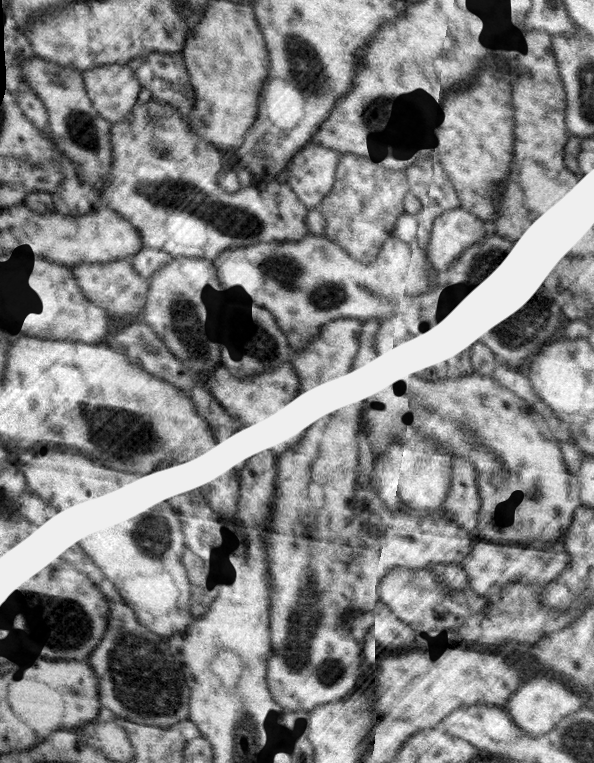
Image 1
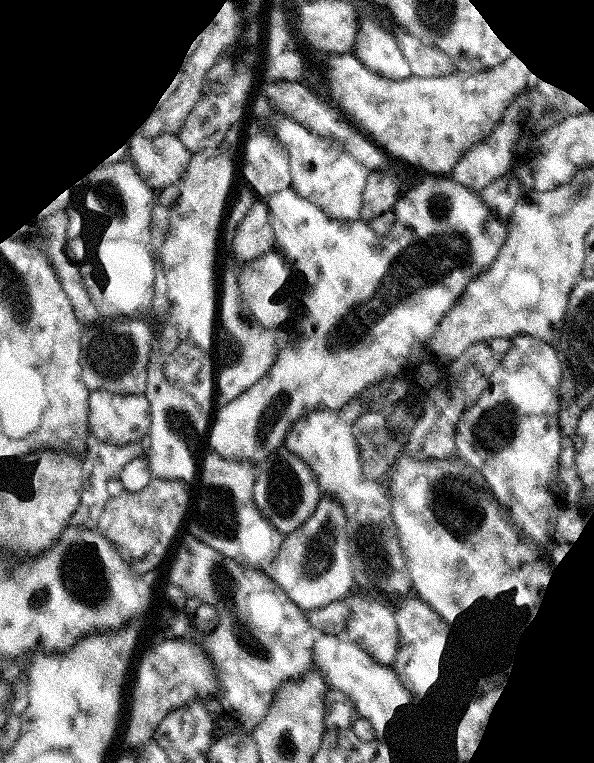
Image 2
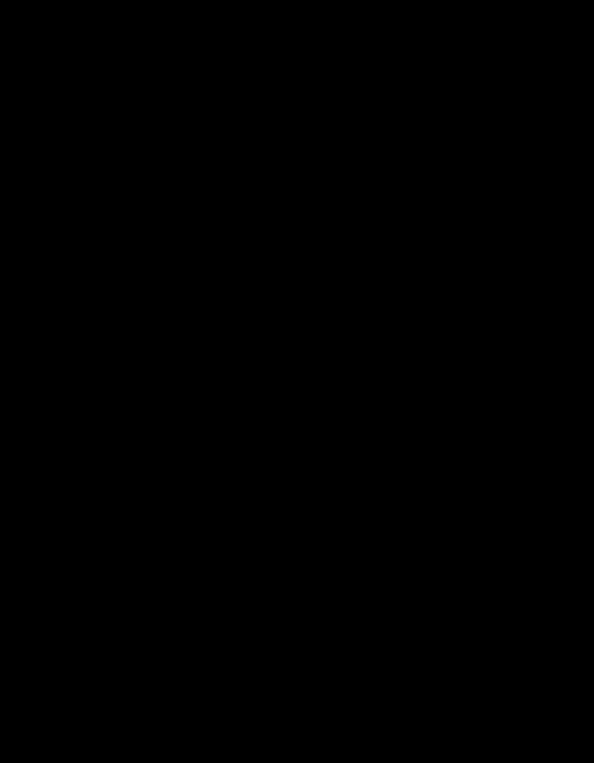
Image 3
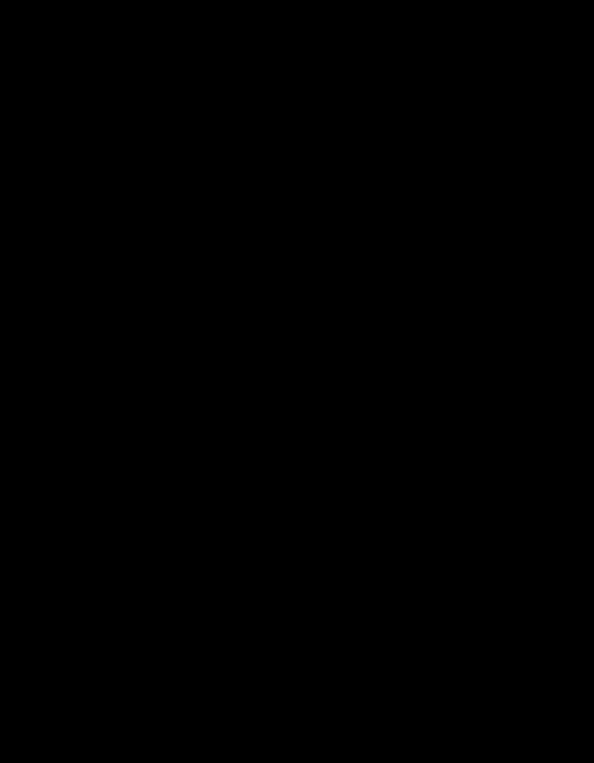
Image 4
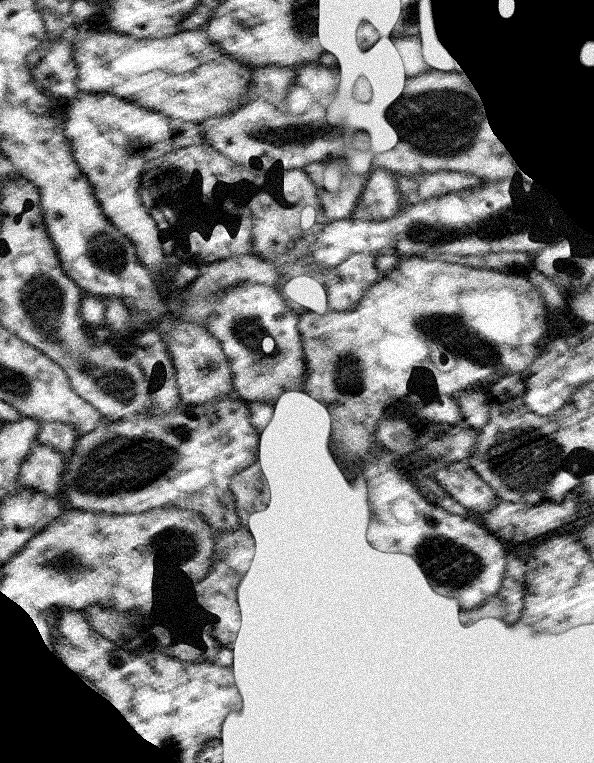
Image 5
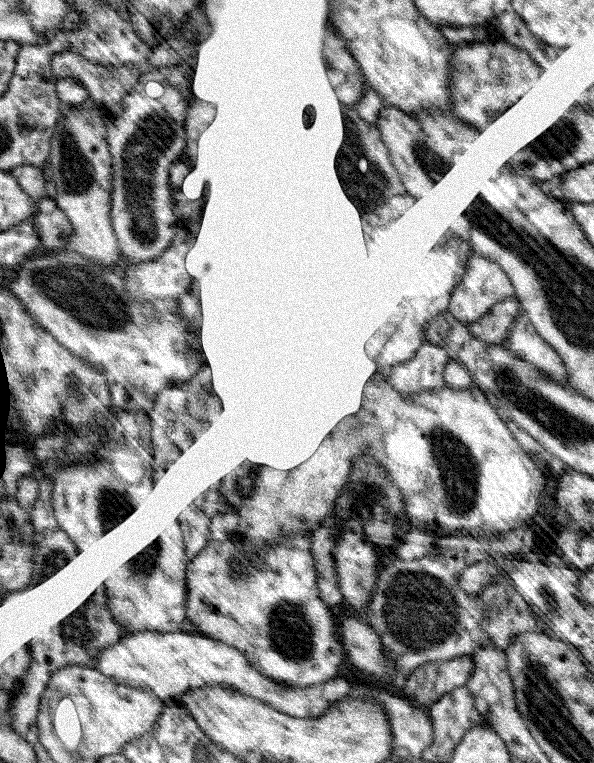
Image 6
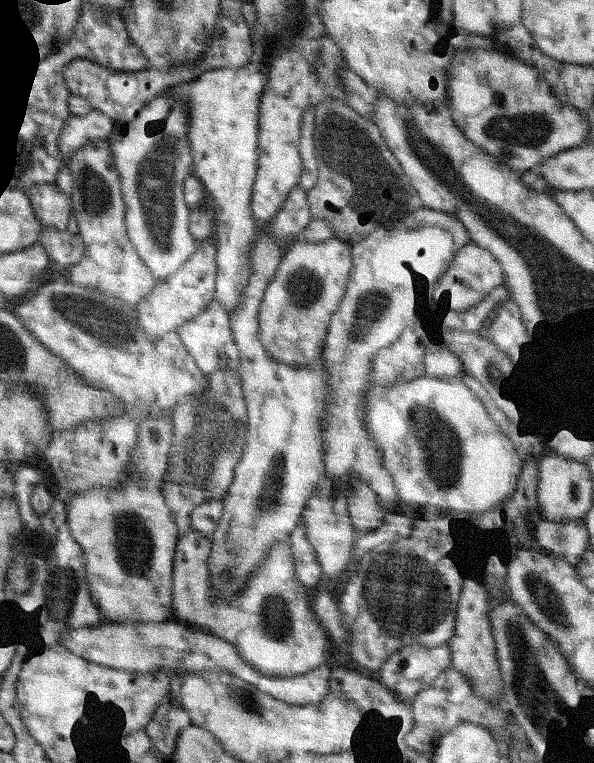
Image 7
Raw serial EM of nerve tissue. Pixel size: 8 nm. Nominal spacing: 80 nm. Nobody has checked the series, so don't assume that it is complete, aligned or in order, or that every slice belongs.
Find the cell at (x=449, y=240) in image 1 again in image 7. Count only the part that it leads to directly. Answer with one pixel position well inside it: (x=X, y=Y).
(x=475, y=274)

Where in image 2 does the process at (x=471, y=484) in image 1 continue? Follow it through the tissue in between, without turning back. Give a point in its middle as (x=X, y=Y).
(x=254, y=237)

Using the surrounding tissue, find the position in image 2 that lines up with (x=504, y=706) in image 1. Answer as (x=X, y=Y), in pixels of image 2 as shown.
(x=343, y=47)

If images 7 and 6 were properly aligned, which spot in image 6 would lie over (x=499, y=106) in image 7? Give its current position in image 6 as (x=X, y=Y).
(x=488, y=94)

